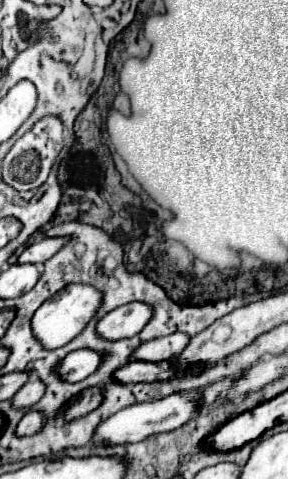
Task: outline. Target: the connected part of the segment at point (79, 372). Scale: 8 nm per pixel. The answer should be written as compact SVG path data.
M79 349L79 351L73 351L69 353L57 367L59 375L69 381L69 383L75 383L75 381L83 381L87 379L91 373L97 371L97 367L103 363L105 355L101 355L99 351L89 351L89 349Z

